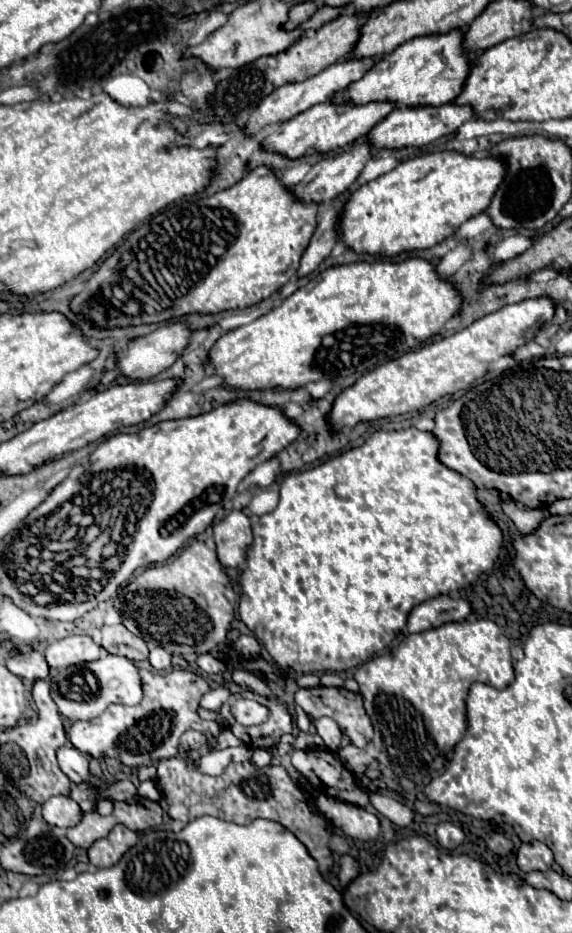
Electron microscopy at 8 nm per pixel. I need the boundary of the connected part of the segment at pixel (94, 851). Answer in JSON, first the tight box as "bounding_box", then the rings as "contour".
{"bounding_box":[88,825,138,867],"contour":[[[116,825],[112,833],[108,833],[108,837],[102,837],[100,841],[94,841],[90,845],[88,849],[90,863],[94,867],[112,867],[132,845],[136,845],[136,841],[138,835],[134,831],[130,831],[124,825]]]}

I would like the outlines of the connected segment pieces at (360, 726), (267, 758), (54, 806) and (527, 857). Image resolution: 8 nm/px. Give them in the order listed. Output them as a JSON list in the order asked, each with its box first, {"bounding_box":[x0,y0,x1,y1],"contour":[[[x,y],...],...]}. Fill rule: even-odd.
[{"bounding_box":[294,687,374,747],"contour":[[[314,687],[298,689],[294,701],[312,717],[332,717],[350,737],[352,745],[366,747],[370,743],[374,729],[368,713],[364,711],[360,693],[352,693],[350,697],[338,687]]]},{"bounding_box":[252,749,274,767],"contour":[[[256,749],[254,755],[252,755],[252,761],[258,765],[258,767],[264,767],[272,761],[272,753],[274,749]]]},{"bounding_box":[44,795,82,827],"contour":[[[64,795],[50,797],[44,805],[44,821],[56,827],[74,827],[82,819],[82,809],[76,801]]]},{"bounding_box":[516,841,554,871],"contour":[[[540,841],[522,843],[522,847],[516,853],[516,859],[522,871],[548,871],[554,863],[552,851]]]}]

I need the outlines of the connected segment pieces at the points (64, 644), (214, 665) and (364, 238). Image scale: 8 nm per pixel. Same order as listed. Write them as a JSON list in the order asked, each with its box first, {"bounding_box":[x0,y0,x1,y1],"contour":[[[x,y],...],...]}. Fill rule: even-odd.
[{"bounding_box":[46,635,102,669],"contour":[[[70,635],[48,645],[46,661],[52,669],[70,667],[76,663],[96,661],[102,655],[102,647],[88,635]]]},{"bounding_box":[196,653,226,674],"contour":[[[210,653],[200,655],[196,663],[201,671],[208,674],[219,674],[226,670],[224,662],[213,657]]]},{"bounding_box":[340,151,506,257],"contour":[[[442,151],[402,161],[392,171],[352,189],[340,211],[340,239],[356,253],[396,257],[402,251],[430,249],[464,221],[480,215],[502,183],[506,163],[498,157],[472,159]]]}]

